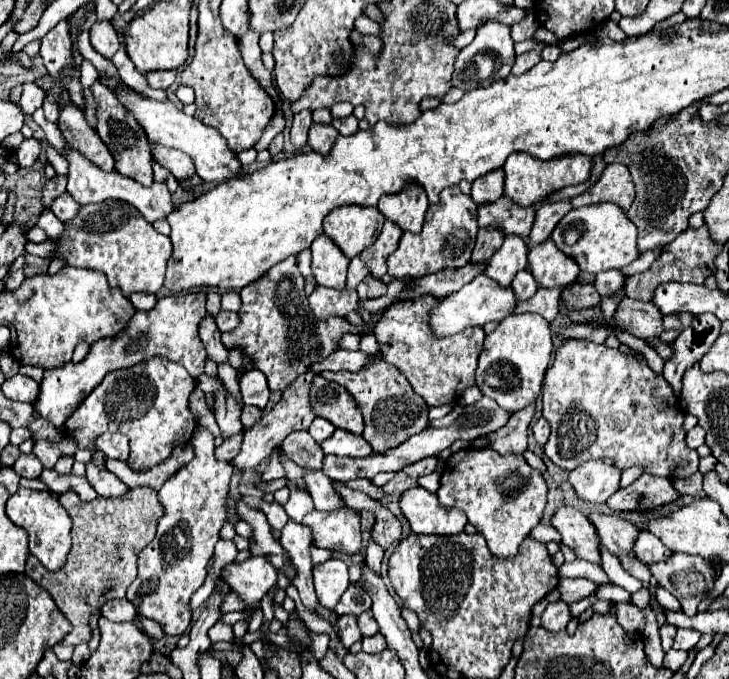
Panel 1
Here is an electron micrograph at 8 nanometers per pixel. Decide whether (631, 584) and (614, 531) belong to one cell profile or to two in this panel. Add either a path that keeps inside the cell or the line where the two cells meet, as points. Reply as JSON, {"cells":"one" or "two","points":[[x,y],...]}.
{"cells":"two","points":[[600,542],[608,548],[612,555],[620,560],[626,573],[643,581]]}

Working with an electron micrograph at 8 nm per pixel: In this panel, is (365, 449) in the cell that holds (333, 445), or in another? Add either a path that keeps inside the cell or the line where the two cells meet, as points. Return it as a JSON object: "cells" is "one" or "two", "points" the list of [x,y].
{"cells":"one","points":[[363,450]]}

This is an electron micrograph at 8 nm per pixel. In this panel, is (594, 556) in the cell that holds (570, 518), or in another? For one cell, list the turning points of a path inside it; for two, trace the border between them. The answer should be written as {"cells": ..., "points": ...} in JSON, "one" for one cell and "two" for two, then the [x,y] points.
{"cells":"one","points":[[577,526]]}

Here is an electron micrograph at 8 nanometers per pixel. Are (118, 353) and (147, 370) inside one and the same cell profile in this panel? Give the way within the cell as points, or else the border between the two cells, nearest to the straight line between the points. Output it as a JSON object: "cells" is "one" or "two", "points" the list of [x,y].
{"cells":"two","points":[[86,397],[112,371],[133,367],[136,363],[141,363],[155,356],[170,359],[170,361],[182,365],[197,380]]}

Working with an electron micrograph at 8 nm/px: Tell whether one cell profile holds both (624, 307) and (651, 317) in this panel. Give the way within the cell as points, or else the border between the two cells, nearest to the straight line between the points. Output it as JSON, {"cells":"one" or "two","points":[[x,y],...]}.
{"cells":"one","points":[[650,318]]}

